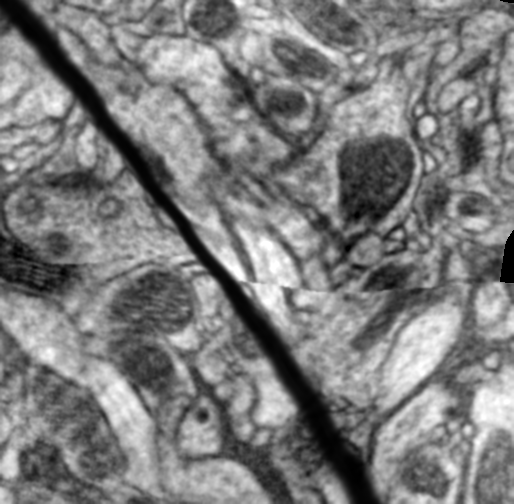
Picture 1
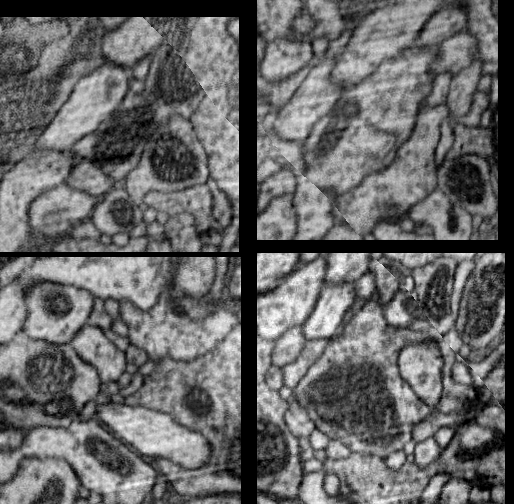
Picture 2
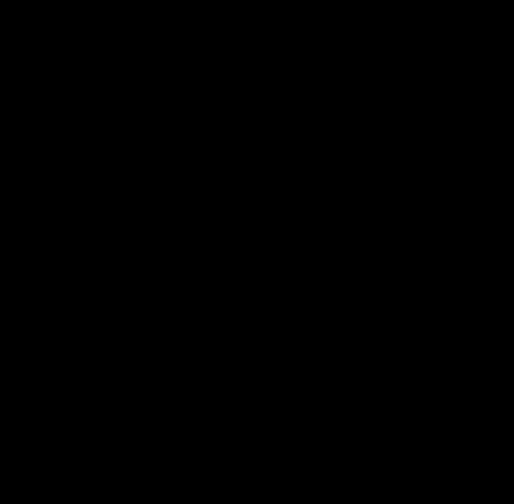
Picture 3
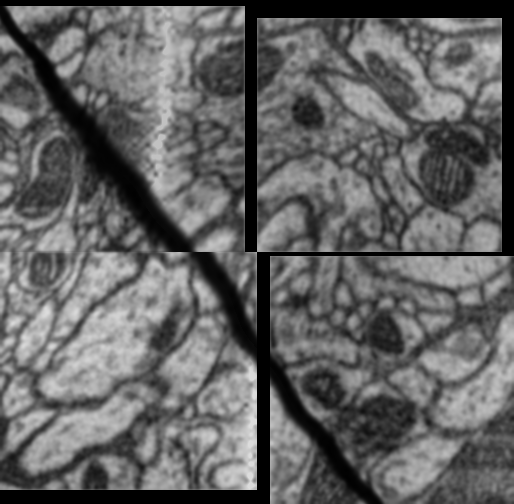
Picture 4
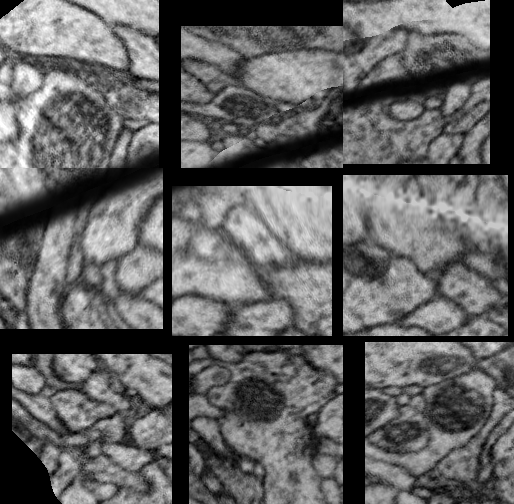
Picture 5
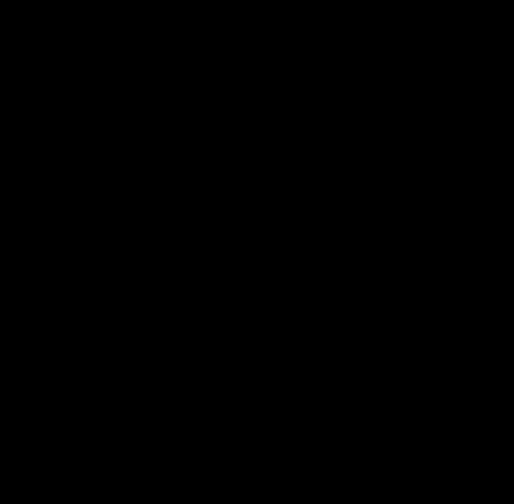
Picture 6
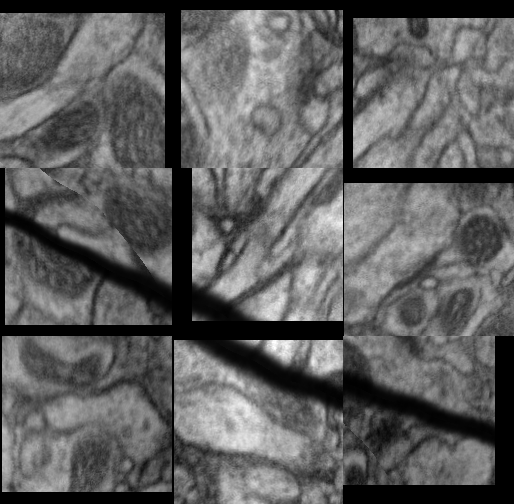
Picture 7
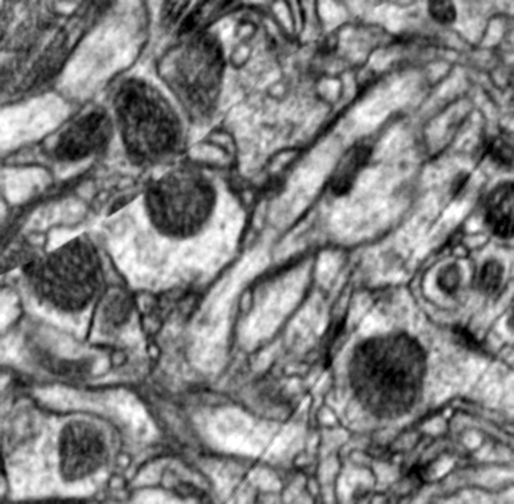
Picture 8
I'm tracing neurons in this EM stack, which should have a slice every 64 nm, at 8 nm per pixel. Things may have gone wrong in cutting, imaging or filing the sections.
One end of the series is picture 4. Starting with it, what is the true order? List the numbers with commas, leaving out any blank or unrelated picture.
4, 2, 1, 7, 8, 5

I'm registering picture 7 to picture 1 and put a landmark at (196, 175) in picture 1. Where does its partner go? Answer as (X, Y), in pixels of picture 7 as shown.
(336, 224)

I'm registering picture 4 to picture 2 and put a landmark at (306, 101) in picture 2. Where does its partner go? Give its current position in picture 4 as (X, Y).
(203, 355)

